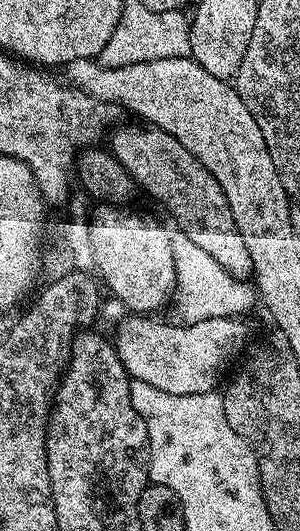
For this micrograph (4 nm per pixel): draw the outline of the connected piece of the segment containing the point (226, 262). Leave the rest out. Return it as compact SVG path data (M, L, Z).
M145 123L133 124L137 125L121 125L113 134L112 132L108 134L108 137L110 136L107 142L109 152L115 159L119 159L119 163L133 176L134 181L144 192L146 189L155 200L161 201L162 207L173 216L174 223L181 228L179 230L183 236L191 239L196 246L203 247L203 250L207 251L207 254L211 255L231 276L248 278L253 271L251 255L248 254L243 235L237 230L235 219L231 215L231 207L215 175L211 175L211 171L207 171L207 167L203 167L203 163L199 163L199 159L195 159L195 155L191 155L191 151L187 151L187 147L179 143L179 139L175 139L175 135Z

